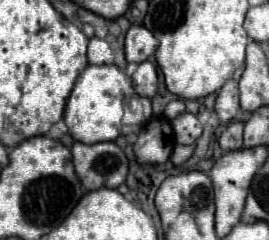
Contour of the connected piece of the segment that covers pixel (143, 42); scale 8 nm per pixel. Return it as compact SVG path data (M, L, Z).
M131 26L125 36L127 62L151 60L157 50L157 38L145 26Z

